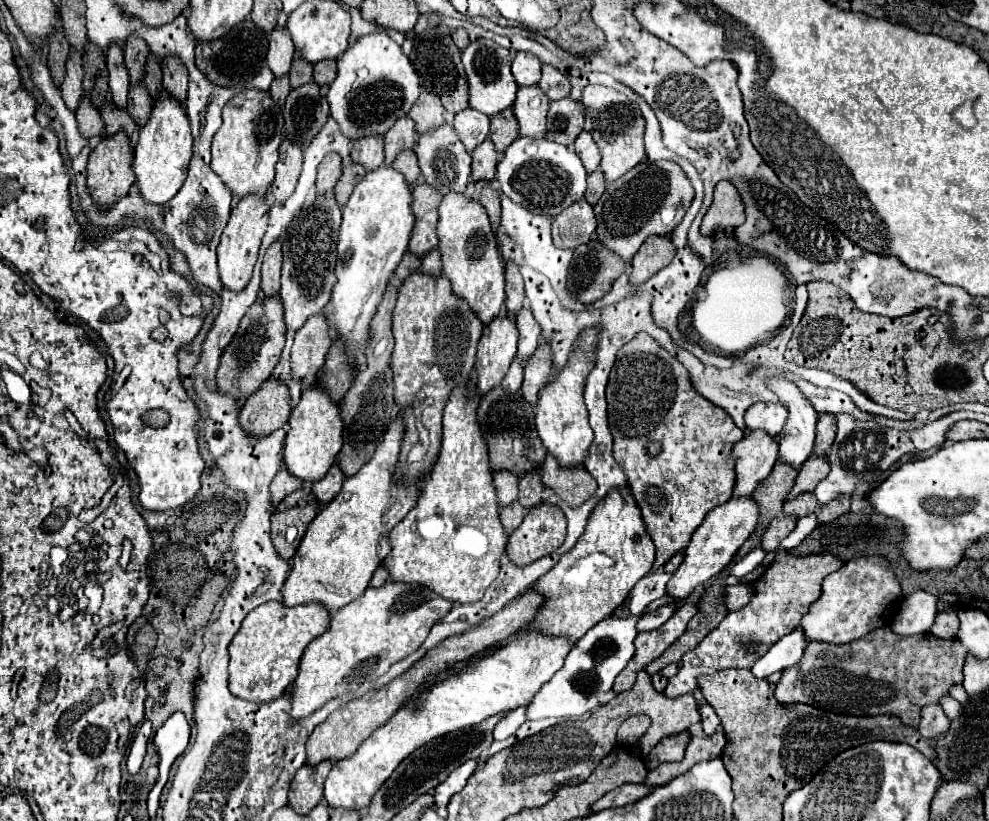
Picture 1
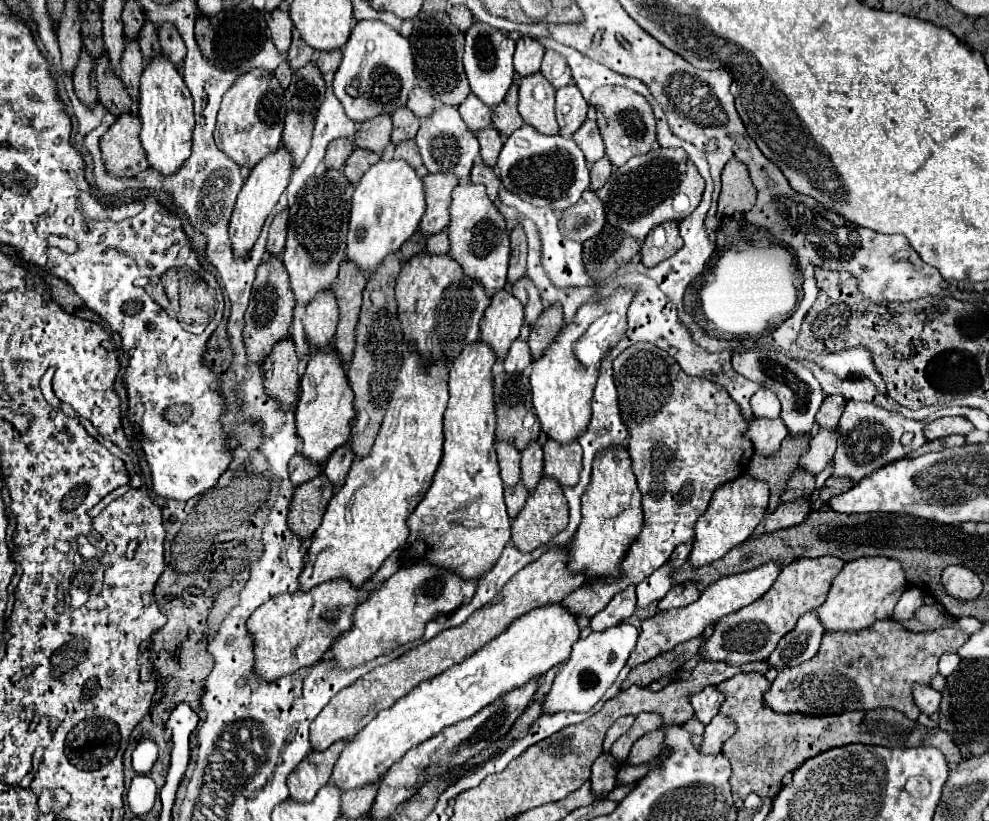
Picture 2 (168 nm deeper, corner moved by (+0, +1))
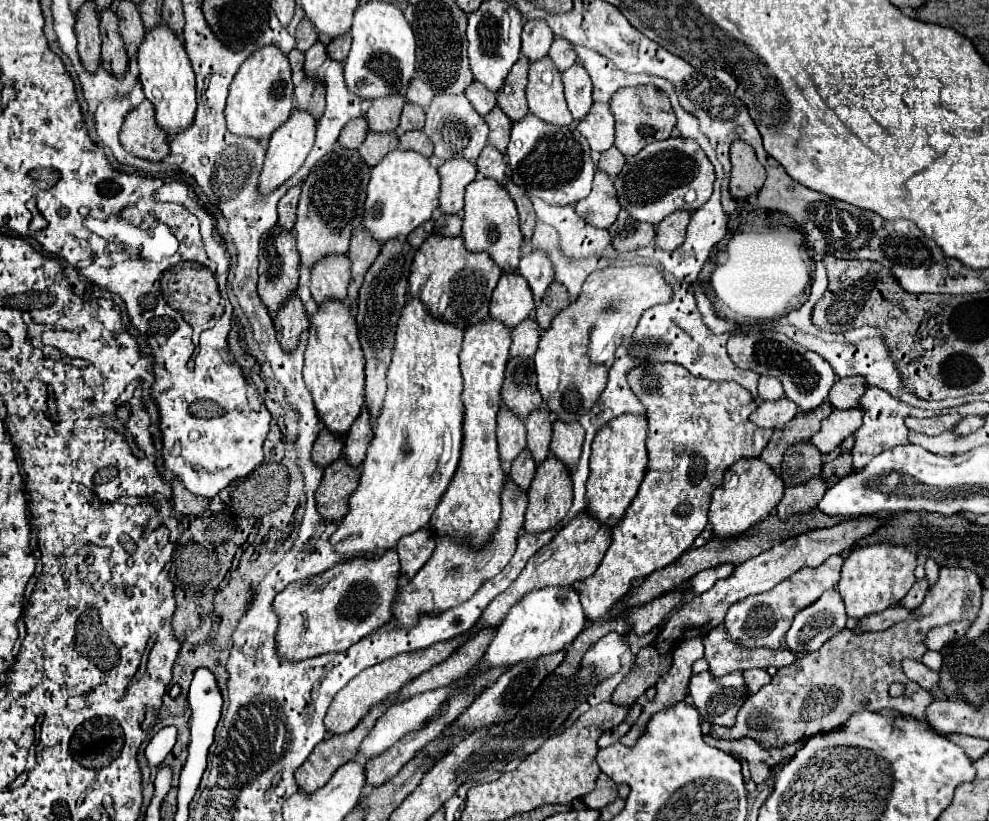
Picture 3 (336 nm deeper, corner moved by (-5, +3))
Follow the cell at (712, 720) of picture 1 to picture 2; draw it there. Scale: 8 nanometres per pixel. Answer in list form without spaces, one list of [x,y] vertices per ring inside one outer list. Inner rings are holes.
[[[706,686],[702,692],[694,694],[690,698],[694,706],[694,714],[702,724],[710,724],[710,720],[720,712],[720,706],[724,702],[724,694],[716,686]]]

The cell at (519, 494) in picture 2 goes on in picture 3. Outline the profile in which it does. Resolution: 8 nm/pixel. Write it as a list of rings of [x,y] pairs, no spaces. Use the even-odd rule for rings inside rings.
[[[523,450],[517,458],[517,462],[511,464],[511,470],[509,470],[509,478],[515,482],[515,486],[523,492],[527,492],[527,488],[531,486],[531,480],[535,476],[535,464],[533,464],[533,458],[529,454],[529,450]]]

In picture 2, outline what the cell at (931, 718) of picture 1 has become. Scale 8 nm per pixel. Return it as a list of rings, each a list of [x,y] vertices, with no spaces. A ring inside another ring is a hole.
[[[912,684],[912,694],[914,694],[914,700],[918,704],[918,708],[932,716],[936,714],[938,706],[940,706],[940,692],[934,690],[932,686],[926,686],[926,684]]]

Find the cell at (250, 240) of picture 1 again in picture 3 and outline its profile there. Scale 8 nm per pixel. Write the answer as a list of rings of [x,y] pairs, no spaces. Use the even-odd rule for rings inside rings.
[[[293,110],[289,120],[285,122],[285,126],[275,130],[271,140],[269,140],[263,170],[259,174],[259,190],[261,190],[261,194],[271,194],[273,190],[277,190],[277,186],[287,182],[303,166],[307,154],[313,148],[313,142],[315,142],[315,118],[309,112]]]

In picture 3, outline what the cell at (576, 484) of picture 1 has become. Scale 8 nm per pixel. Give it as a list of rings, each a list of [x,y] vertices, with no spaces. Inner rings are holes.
[[[553,422],[553,440],[551,440],[551,454],[561,460],[567,468],[573,468],[577,464],[577,458],[581,456],[585,430],[579,422],[565,424],[565,422]]]

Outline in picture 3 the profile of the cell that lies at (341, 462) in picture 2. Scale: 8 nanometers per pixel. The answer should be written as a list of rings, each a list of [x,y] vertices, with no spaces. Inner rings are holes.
[[[363,408],[361,416],[353,422],[351,430],[343,438],[343,444],[345,444],[343,456],[345,456],[345,462],[349,462],[349,466],[353,468],[361,466],[361,462],[365,460],[365,450],[373,438],[373,428],[369,426],[367,418],[369,418],[367,408]]]

